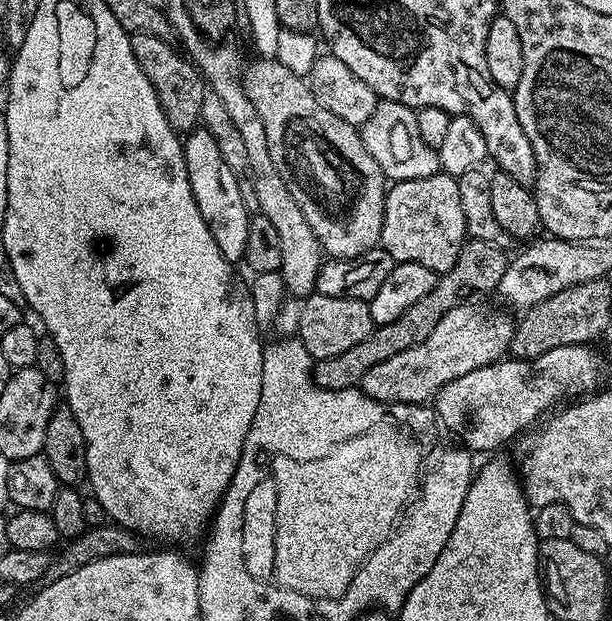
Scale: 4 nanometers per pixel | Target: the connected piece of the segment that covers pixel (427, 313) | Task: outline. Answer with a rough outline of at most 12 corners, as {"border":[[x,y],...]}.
{"border":[[465,241],[454,268],[398,320],[342,356],[315,363],[316,385],[359,387],[362,376],[422,344],[450,312],[497,289],[510,258]]}

